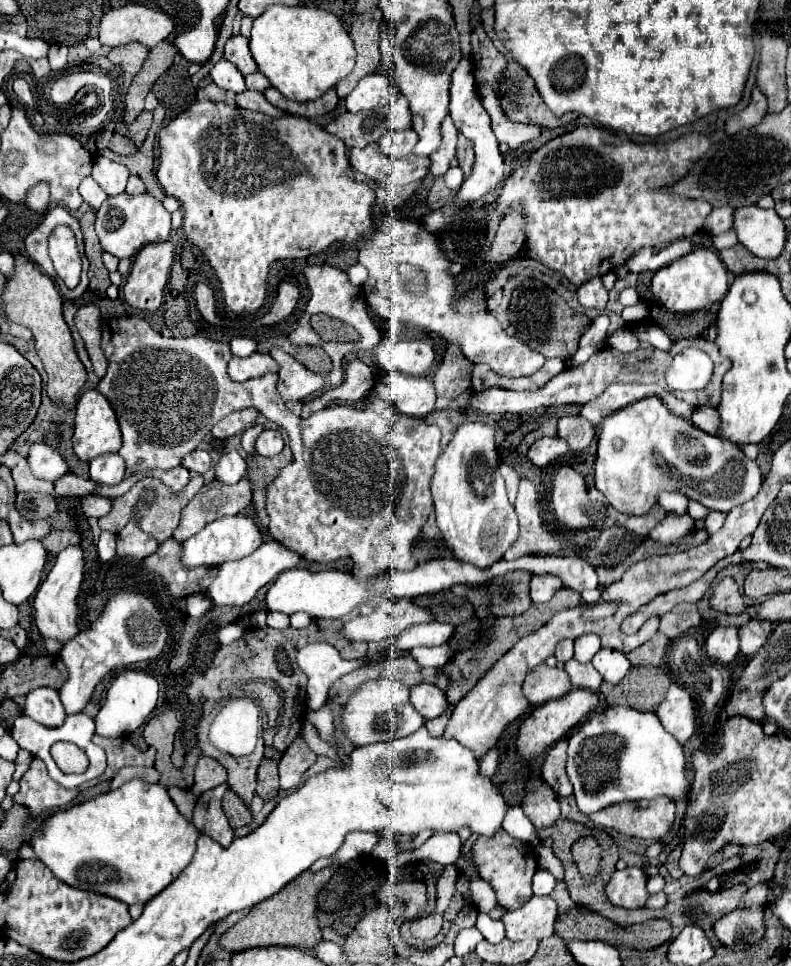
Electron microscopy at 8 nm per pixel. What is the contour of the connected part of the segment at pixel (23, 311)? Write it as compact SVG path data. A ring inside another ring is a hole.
M12 254L12 256L14 256L14 274L8 278L4 286L4 296L2 296L4 314L12 322L18 322L32 330L36 352L48 372L48 396L56 404L64 404L66 408L72 408L76 404L78 392L86 384L86 370L76 356L74 340L62 318L62 298L52 278L44 276L34 262L30 262L22 254Z

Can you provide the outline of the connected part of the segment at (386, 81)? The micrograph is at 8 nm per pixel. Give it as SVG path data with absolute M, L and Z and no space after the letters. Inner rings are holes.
M368 74L360 80L360 84L346 96L348 112L370 110L376 106L384 106L392 102L400 90L392 82L390 76L384 74Z

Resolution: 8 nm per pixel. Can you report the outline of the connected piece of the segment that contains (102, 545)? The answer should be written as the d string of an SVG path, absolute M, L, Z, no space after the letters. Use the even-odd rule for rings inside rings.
M102 532L98 538L98 554L102 562L108 562L116 556L116 536L112 532Z

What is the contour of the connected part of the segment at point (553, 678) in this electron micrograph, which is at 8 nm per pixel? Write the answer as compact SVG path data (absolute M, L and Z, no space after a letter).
M540 664L534 668L526 680L524 680L524 696L528 698L530 704L542 706L550 700L558 700L566 696L572 690L572 682L568 680L568 674L558 668L548 668L546 664Z

